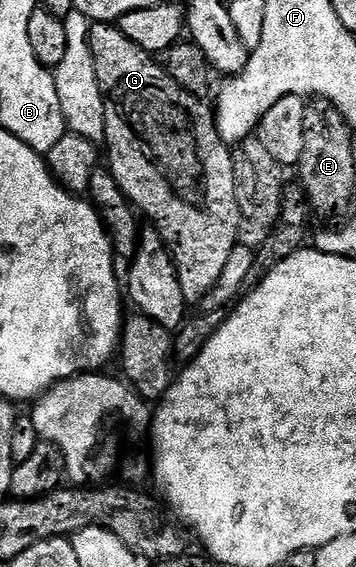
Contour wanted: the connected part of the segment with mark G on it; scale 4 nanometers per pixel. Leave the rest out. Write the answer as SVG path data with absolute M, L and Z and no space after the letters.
M94 22L89 25L88 41L90 42L91 54L94 57L94 70L98 74L100 89L104 95L104 113L106 122L104 123L103 143L108 144L106 148L106 167L112 171L114 178L122 186L126 198L132 204L132 207L144 212L149 216L151 223L158 230L158 234L163 238L164 243L168 245L170 254L176 263L178 270L178 282L182 282L182 294L189 302L202 302L216 288L218 278L222 278L222 270L226 270L226 262L230 262L230 254L238 246L240 239L240 207L238 206L238 194L236 193L236 179L234 178L234 162L232 161L232 148L222 138L222 134L216 125L215 111L205 101L197 96L191 96L174 78L170 78L167 67L160 64L155 55L142 50L134 45L117 25Z

